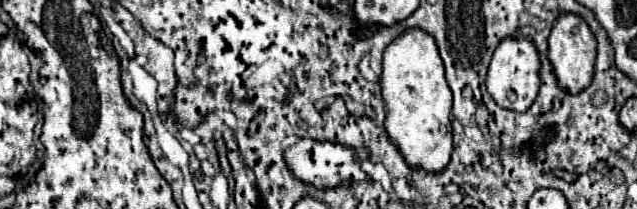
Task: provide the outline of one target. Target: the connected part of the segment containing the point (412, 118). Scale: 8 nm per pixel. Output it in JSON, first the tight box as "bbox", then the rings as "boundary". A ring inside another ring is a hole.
{"bbox":[381,29,451,173],"boundary":[[[411,29],[399,39],[395,39],[383,53],[383,73],[381,73],[381,95],[387,109],[385,131],[391,143],[399,149],[401,157],[411,169],[421,169],[427,173],[441,173],[451,161],[451,89],[445,81],[445,67],[439,57],[435,39],[421,29]]]}

